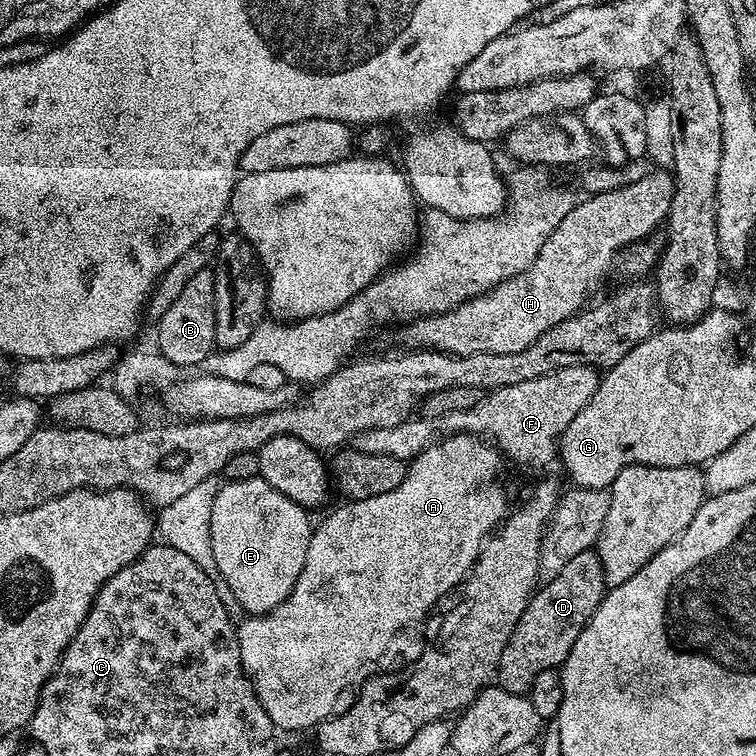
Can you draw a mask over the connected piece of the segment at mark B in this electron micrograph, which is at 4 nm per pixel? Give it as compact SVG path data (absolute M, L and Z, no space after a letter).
M211 267L198 270L190 282L182 289L182 294L171 304L170 310L162 314L155 325L156 344L161 356L167 358L177 369L192 368L203 365L203 362L216 348L214 334L214 271Z

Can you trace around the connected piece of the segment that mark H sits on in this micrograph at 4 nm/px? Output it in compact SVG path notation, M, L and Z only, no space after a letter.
M645 171L638 182L623 184L609 192L598 192L585 195L584 201L573 203L570 214L558 222L558 226L542 242L542 250L538 250L538 258L522 274L494 286L489 292L483 292L472 300L467 300L449 312L441 312L435 316L422 316L405 323L400 332L400 340L408 350L431 350L447 352L450 356L466 354L518 354L518 350L526 350L532 342L542 338L550 326L558 326L558 322L566 322L566 318L576 315L593 299L592 295L604 284L608 271L612 268L612 259L619 257L631 244L639 240L647 240L653 235L656 227L663 225L668 219L668 211L676 193L676 181L673 173Z

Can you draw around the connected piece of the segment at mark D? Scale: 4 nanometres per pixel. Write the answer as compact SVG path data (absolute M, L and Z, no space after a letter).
M596 550L570 558L558 574L547 577L528 601L522 618L518 618L518 626L514 626L514 634L510 634L506 642L506 650L502 650L498 669L499 687L522 696L527 694L530 686L534 686L534 678L538 678L542 670L563 666L574 642L578 642L578 634L582 634L605 595L604 571L600 553Z

